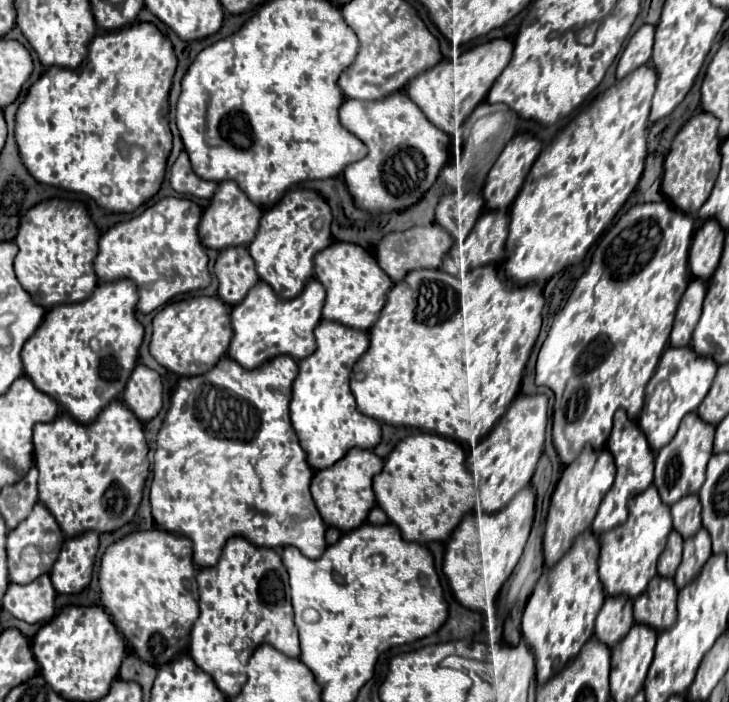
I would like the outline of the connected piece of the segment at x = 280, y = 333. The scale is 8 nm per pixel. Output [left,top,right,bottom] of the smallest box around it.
[228,279,324,371]

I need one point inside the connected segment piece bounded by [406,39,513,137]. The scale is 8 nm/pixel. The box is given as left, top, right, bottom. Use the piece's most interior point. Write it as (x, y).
(447, 94)

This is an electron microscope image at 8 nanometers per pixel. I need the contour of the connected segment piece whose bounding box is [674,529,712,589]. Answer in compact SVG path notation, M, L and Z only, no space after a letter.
M700 529L694 537L684 541L684 557L682 557L682 563L674 577L678 589L692 583L700 575L700 571L706 565L706 561L710 559L710 555L712 555L710 535L706 529Z

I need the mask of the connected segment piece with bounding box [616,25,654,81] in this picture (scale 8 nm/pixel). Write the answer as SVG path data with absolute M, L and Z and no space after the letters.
M642 25L632 35L632 39L628 41L628 45L626 45L626 49L618 61L618 69L616 69L618 81L622 81L628 73L632 73L634 69L638 69L650 61L652 45L654 45L654 27Z

